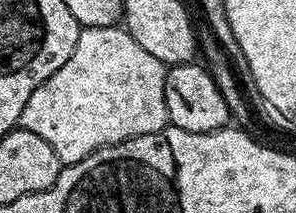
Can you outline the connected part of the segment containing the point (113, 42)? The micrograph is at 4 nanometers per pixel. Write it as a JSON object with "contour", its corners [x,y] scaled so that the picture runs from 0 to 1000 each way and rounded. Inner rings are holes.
{"contour":[[[419,122],[277,127],[240,268],[78,493],[68,592],[145,643],[209,775],[264,765],[341,690],[564,592],[561,329]]]}

